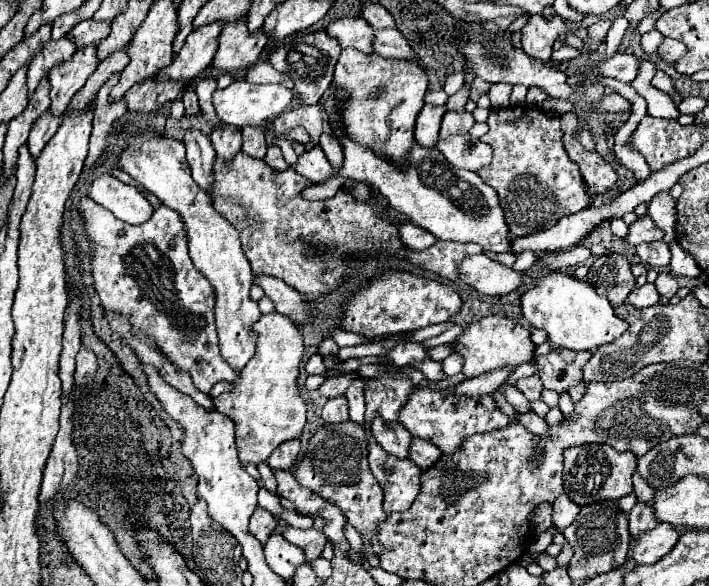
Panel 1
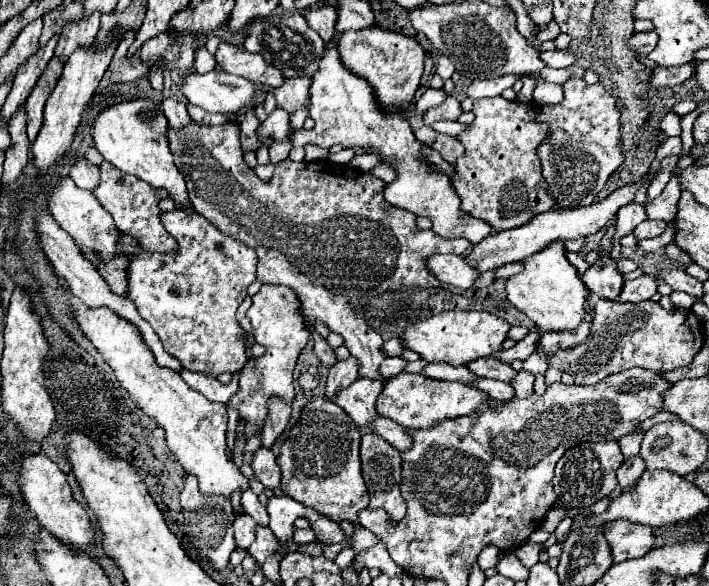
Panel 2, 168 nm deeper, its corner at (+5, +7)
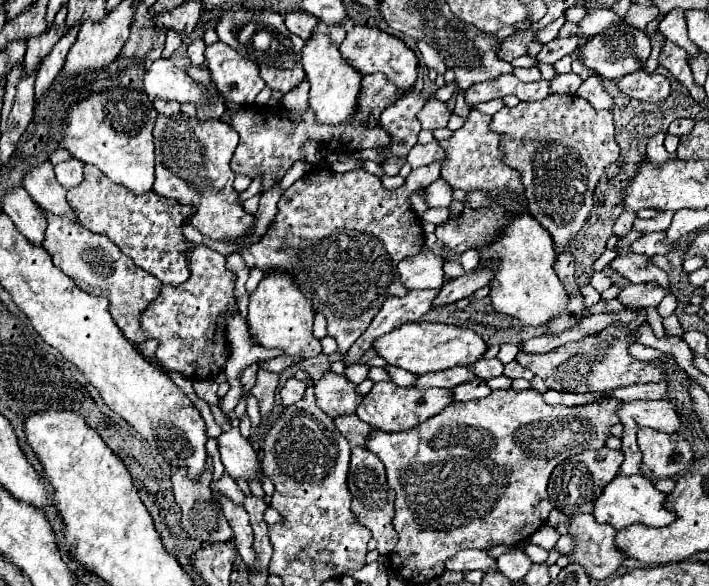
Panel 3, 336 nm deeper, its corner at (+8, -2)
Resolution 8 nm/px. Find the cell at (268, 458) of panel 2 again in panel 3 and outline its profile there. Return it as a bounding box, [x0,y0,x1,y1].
[219,426,263,484]

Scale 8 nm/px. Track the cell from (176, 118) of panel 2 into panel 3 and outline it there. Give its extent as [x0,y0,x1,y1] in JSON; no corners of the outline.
[155,100,181,116]

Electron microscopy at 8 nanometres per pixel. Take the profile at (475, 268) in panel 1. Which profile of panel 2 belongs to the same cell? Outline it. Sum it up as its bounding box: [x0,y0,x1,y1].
[426,255,478,289]

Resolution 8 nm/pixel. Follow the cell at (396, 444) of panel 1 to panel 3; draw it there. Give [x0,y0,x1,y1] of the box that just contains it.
[315,372,363,418]

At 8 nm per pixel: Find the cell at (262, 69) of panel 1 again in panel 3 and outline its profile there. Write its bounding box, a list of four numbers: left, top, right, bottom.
[205,42,265,106]

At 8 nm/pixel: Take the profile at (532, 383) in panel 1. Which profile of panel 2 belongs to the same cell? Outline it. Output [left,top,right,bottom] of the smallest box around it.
[466,355,516,383]

